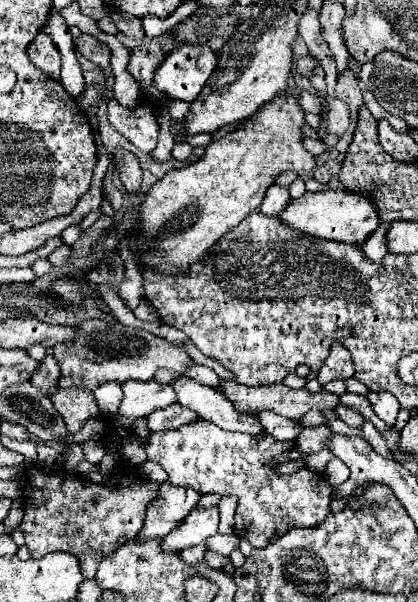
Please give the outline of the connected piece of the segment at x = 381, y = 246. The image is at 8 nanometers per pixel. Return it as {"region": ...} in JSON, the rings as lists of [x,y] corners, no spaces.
{"region":[[[383,222],[383,224],[375,230],[375,234],[365,242],[363,252],[367,254],[369,260],[373,260],[373,262],[381,262],[381,258],[389,252],[389,250],[387,250],[387,236],[385,236],[387,230],[389,230],[389,224]]]}

